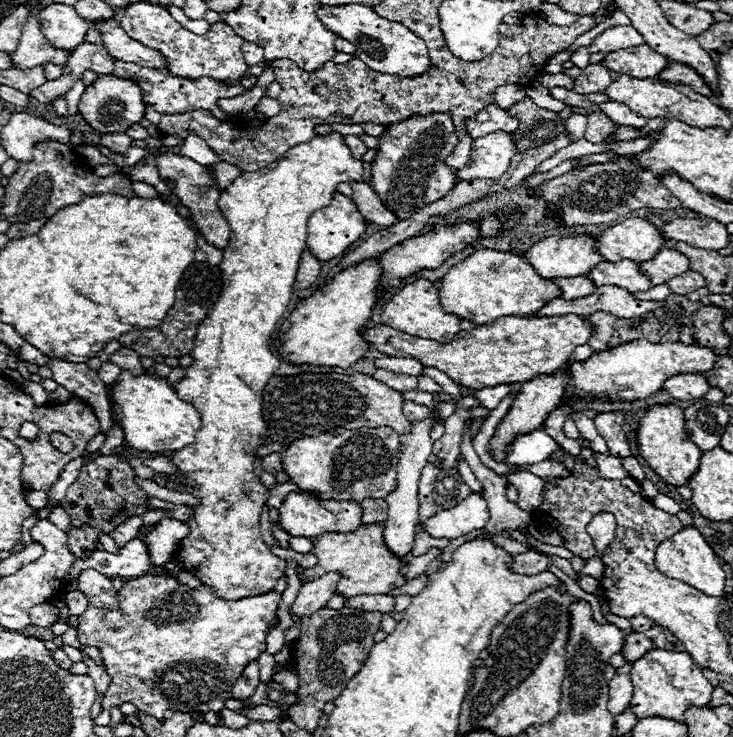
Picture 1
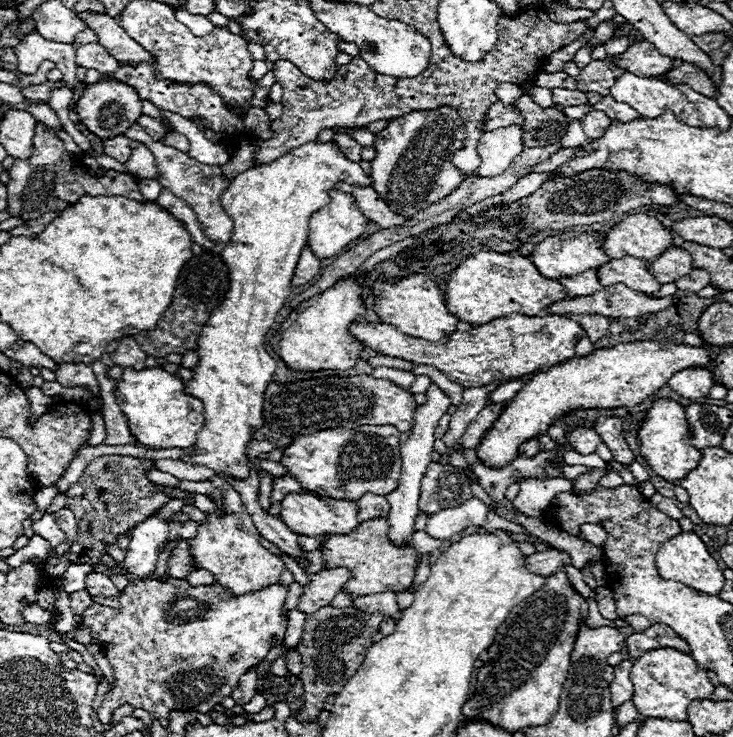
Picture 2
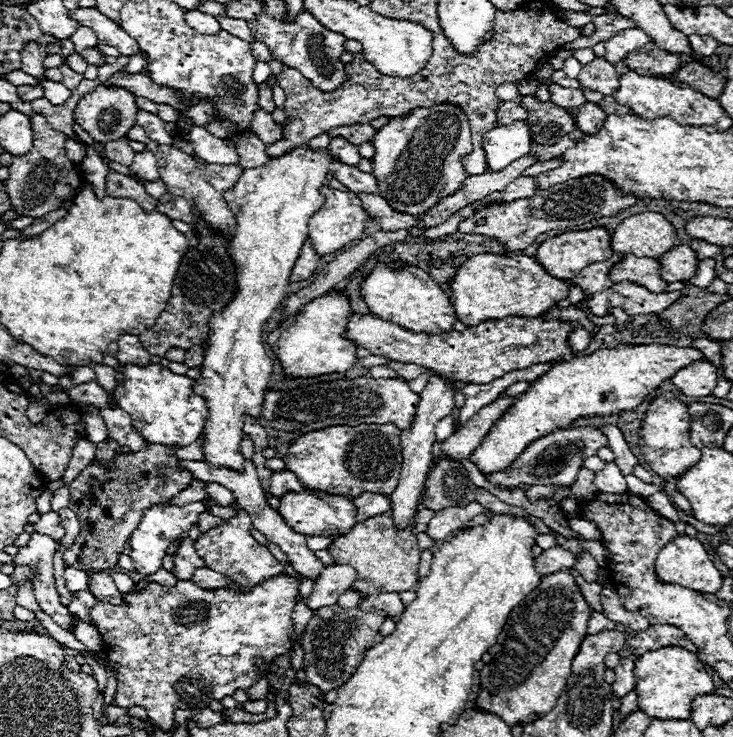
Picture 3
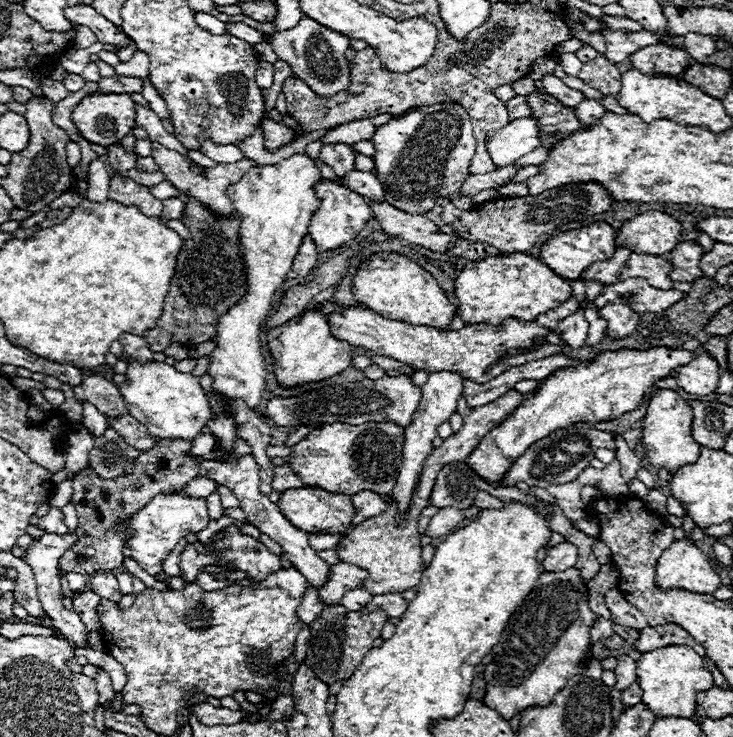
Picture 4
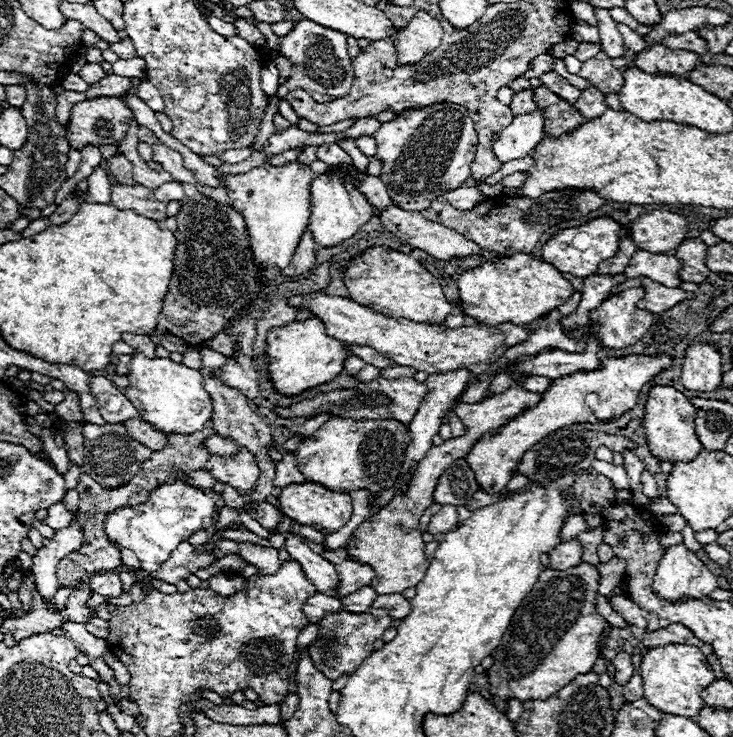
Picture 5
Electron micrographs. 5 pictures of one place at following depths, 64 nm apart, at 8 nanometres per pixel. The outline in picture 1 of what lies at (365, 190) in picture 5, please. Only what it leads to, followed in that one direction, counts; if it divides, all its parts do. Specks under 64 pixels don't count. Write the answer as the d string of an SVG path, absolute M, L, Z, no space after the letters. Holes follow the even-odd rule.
M330 132L326 136L318 134L310 142L290 148L280 160L272 162L264 170L240 174L220 194L218 200L222 216L230 222L230 240L222 250L224 258L220 264L222 294L218 302L210 306L208 316L198 324L194 350L190 352L194 362L186 368L184 378L176 384L178 398L190 402L202 414L202 430L198 430L194 446L184 446L174 456L170 456L176 468L186 476L156 474L150 480L158 486L200 498L202 504L192 506L192 520L186 520L190 534L180 540L174 558L182 562L186 572L198 576L202 584L212 586L214 594L224 600L240 600L266 594L274 590L276 582L284 576L286 570L286 560L272 554L272 550L264 544L258 528L262 506L270 496L270 490L266 490L266 486L254 472L258 446L270 442L266 436L268 428L262 418L260 394L270 376L274 376L280 366L280 360L270 352L270 336L282 314L288 310L288 302L294 292L292 286L296 280L300 256L306 250L306 222L312 212L332 202L336 184L340 182L362 182L362 160L352 156L340 132ZM176 480L184 482L184 486L176 486Z

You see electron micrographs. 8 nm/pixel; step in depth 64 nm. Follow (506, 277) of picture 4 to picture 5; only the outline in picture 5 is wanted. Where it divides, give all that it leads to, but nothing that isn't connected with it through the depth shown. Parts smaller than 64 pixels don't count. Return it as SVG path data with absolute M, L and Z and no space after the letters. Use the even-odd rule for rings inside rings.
M522 252L508 258L498 256L472 270L466 270L458 278L458 292L464 316L470 316L488 326L502 322L526 326L538 316L544 316L564 304L574 294L574 288L558 270L554 270L554 266Z

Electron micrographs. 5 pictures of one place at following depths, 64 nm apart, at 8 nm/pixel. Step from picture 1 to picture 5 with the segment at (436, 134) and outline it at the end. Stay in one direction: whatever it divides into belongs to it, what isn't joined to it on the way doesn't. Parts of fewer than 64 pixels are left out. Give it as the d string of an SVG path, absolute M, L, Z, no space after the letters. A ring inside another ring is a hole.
M432 104L426 108L410 108L398 114L394 120L382 124L376 134L376 156L382 162L382 182L386 182L386 192L392 198L392 204L410 210L410 212L422 212L430 206L438 194L444 194L448 190L460 188L468 178L470 178L470 164L474 162L474 152L476 152L476 130L474 122L468 116L468 110L458 104Z

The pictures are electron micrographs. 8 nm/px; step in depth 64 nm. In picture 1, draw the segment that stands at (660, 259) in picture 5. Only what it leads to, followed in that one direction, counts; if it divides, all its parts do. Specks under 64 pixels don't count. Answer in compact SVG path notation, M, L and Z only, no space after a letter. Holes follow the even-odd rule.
M622 260L618 264L612 262L600 262L586 274L592 284L598 286L618 286L628 292L638 292L638 290L648 290L652 284L638 272L638 264L632 260Z

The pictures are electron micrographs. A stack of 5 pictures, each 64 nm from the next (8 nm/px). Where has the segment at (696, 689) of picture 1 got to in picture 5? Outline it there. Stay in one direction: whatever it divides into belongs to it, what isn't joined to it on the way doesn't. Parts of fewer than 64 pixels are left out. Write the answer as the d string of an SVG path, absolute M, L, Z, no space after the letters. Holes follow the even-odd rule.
M668 644L652 648L642 656L640 676L644 680L644 698L664 714L676 714L694 718L702 710L704 702L700 692L714 682L714 672L710 670L706 656L696 650L696 646L686 644Z

